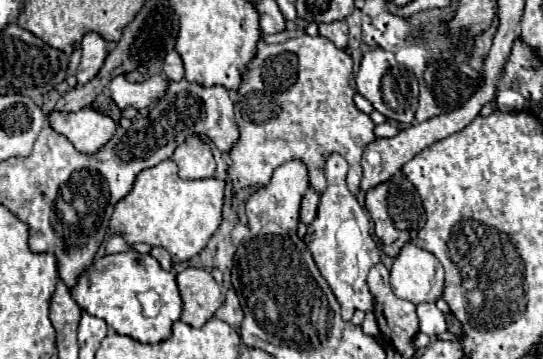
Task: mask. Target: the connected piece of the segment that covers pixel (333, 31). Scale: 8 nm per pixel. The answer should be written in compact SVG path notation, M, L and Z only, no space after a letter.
M334 21L334 23L320 23L320 35L330 39L338 49L346 49L348 45L348 25L344 21Z

